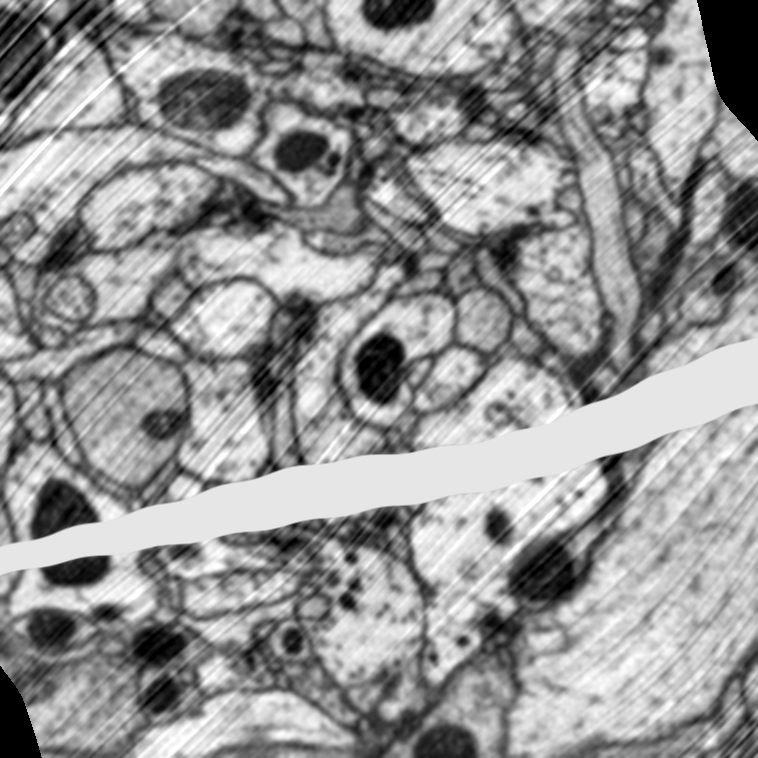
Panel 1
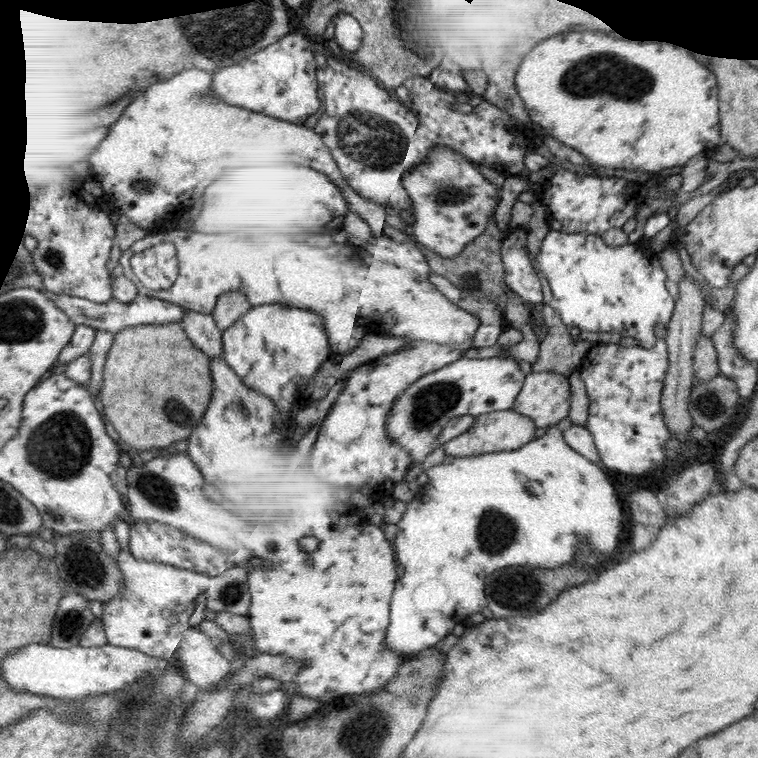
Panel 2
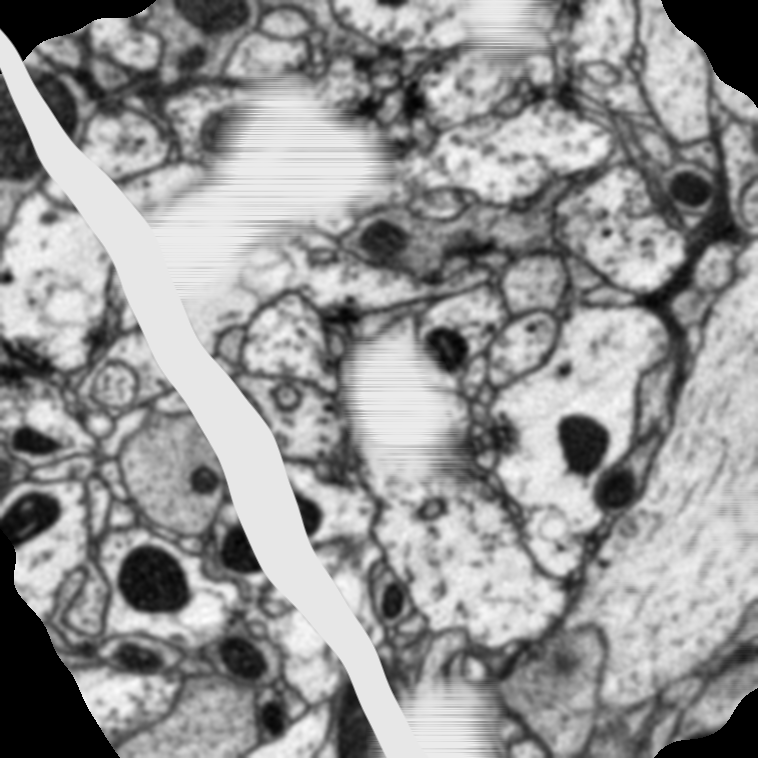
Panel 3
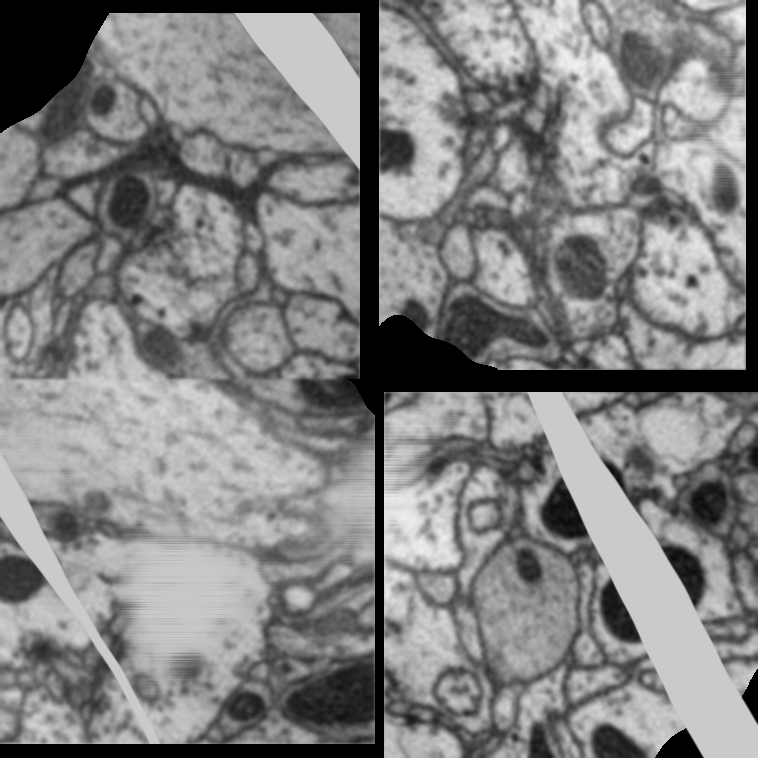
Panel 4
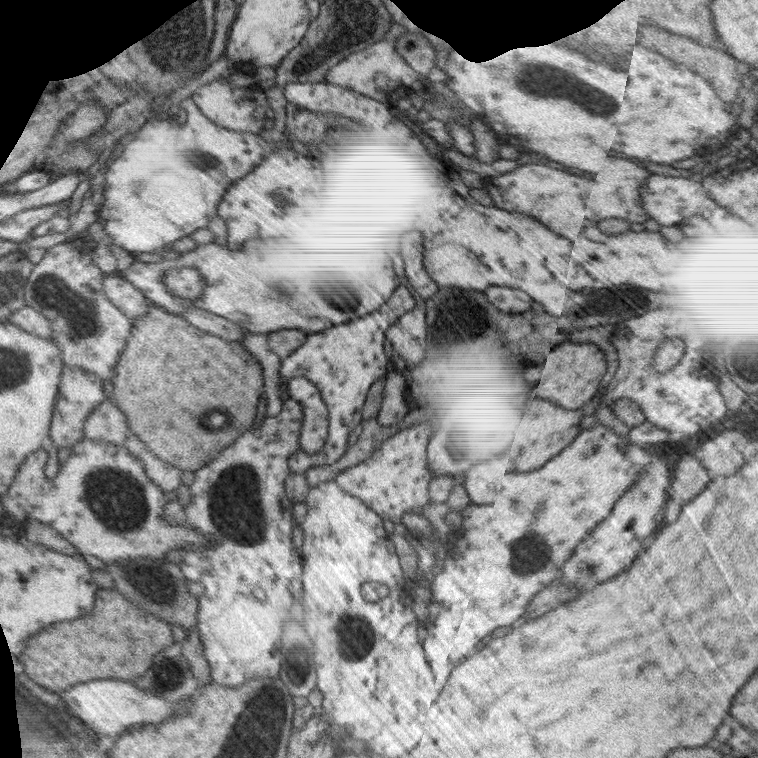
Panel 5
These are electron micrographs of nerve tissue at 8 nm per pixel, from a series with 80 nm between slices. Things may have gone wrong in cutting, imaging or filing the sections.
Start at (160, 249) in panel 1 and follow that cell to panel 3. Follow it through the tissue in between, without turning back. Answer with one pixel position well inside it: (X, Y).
(217, 297)

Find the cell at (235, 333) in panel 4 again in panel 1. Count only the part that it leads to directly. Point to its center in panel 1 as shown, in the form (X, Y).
(484, 319)

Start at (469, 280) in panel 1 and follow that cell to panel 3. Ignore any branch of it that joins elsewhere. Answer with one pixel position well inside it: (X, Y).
(392, 238)

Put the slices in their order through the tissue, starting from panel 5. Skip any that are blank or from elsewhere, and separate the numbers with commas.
5, 4, 3, 2, 1

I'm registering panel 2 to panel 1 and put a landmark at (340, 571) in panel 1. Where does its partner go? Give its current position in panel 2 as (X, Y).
(316, 537)

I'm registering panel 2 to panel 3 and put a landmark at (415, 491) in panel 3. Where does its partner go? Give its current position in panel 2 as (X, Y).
(308, 521)

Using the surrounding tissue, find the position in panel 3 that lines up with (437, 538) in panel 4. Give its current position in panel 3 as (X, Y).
(269, 354)

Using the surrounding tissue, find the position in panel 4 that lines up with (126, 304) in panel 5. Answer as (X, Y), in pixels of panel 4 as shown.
(509, 709)

